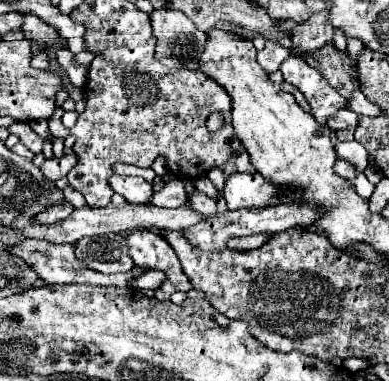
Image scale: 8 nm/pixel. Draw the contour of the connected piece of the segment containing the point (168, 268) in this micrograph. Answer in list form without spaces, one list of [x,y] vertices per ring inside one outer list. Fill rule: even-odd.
[[[136,230],[128,236],[128,248],[136,266],[146,266],[166,272],[164,284],[155,290],[154,296],[158,300],[170,300],[176,291],[192,290],[192,284],[186,278],[178,256],[174,254],[166,238],[162,238],[160,234],[154,234],[150,230]]]

